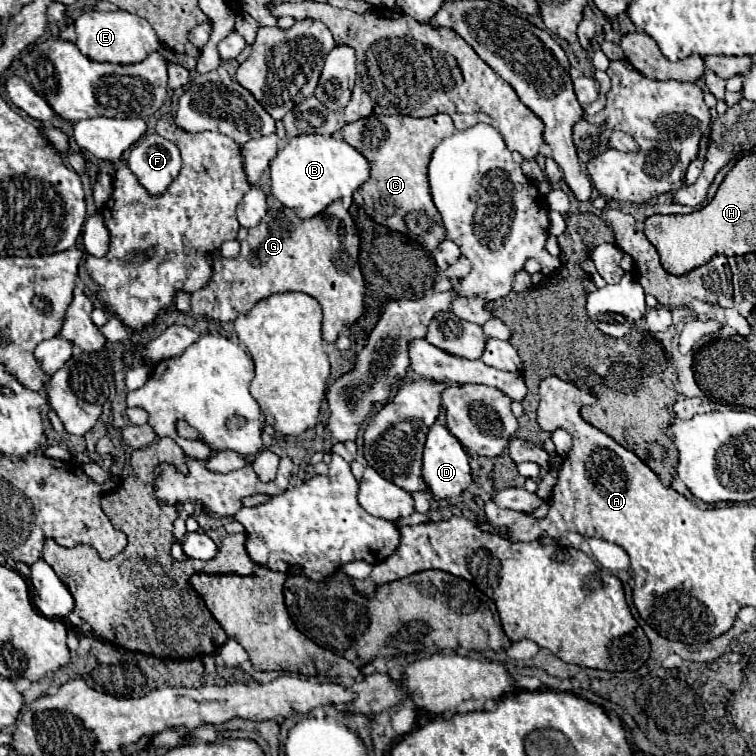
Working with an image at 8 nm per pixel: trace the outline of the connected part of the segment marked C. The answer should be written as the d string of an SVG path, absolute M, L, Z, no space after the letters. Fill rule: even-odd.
M372 114L342 128L342 138L370 162L370 178L360 188L364 210L374 218L374 222L408 234L430 252L446 238L446 230L430 196L428 164L434 148L452 134L454 124L448 114L436 114L430 118Z

